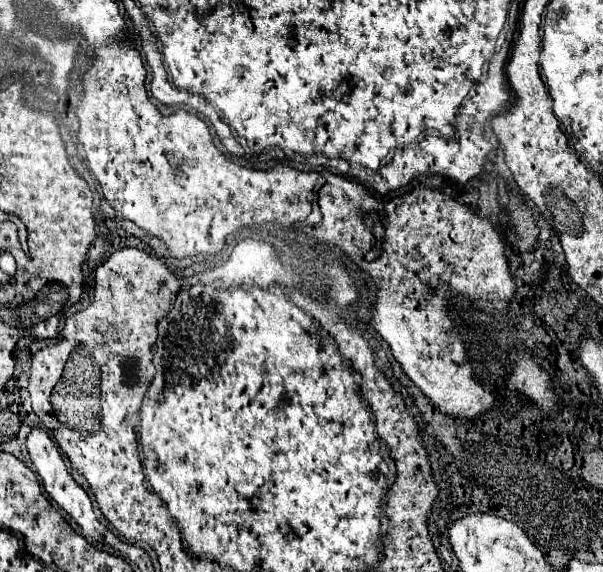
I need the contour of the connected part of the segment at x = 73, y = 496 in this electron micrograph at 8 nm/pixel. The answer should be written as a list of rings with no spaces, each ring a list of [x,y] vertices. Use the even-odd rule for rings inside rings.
[[[35,427],[35,429],[27,435],[27,449],[29,449],[29,457],[31,457],[31,461],[33,461],[35,469],[37,469],[37,475],[39,475],[41,481],[43,481],[45,491],[49,493],[49,497],[51,497],[67,515],[71,515],[73,521],[77,521],[77,525],[81,527],[83,535],[89,537],[89,539],[93,539],[93,541],[101,541],[101,543],[107,543],[107,545],[111,545],[111,547],[117,547],[117,545],[119,545],[119,539],[117,539],[105,525],[101,525],[99,519],[95,517],[95,511],[93,511],[93,505],[91,505],[89,495],[87,495],[87,493],[83,491],[83,487],[71,477],[71,473],[69,473],[69,469],[67,469],[61,453],[59,453],[57,445],[53,443],[53,439],[51,439],[43,429]]]

